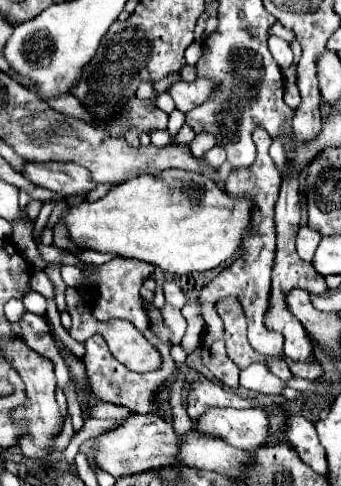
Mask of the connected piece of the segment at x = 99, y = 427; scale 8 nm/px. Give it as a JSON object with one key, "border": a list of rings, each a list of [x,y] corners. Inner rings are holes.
{"border":[[[88,417],[84,420],[84,425],[81,430],[74,435],[69,443],[69,446],[63,451],[63,459],[66,461],[74,460],[77,452],[79,451],[80,445],[91,437],[95,438],[97,435],[113,429],[117,426],[119,421],[114,419],[97,419]]]}

